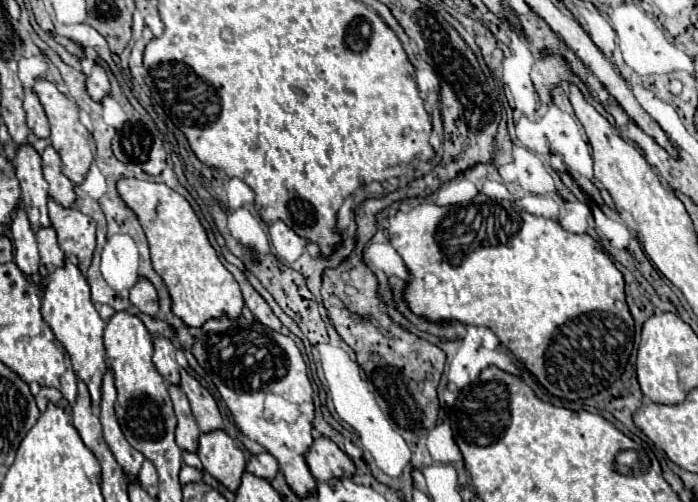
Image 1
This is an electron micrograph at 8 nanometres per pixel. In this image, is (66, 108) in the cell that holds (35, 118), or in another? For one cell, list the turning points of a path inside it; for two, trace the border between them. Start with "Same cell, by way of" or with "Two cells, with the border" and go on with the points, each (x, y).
Two cells, with the border (32, 88), (48, 118), (50, 128), (49, 140)

